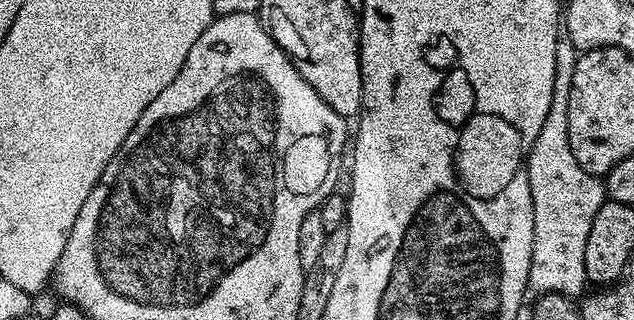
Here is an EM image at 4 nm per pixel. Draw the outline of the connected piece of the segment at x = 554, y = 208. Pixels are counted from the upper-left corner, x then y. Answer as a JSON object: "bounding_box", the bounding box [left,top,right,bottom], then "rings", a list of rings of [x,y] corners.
{"bounding_box":[527,39,607,298],"rings":[[[558,39],[555,46],[555,90],[551,98],[551,110],[547,110],[547,118],[543,118],[543,127],[539,134],[532,137],[527,160],[535,218],[529,288],[537,294],[558,292],[570,298],[580,297],[586,291],[587,234],[591,234],[591,222],[595,222],[599,206],[603,206],[607,199],[604,183],[583,170],[583,166],[575,162],[575,154],[571,154],[571,138],[567,134],[567,110],[571,78],[575,78],[578,55],[576,46],[570,40]]]}

